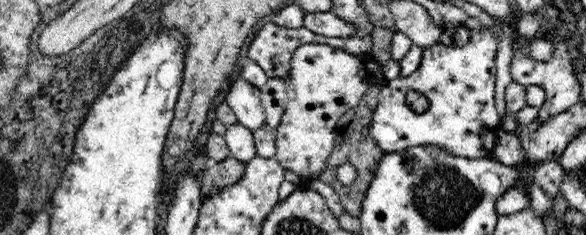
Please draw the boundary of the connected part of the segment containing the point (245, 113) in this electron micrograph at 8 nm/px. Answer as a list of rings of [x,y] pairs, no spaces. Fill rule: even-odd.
[[[239,76],[232,84],[225,101],[234,110],[237,123],[250,131],[260,129],[266,123],[266,114],[261,100],[261,88],[248,83]]]

